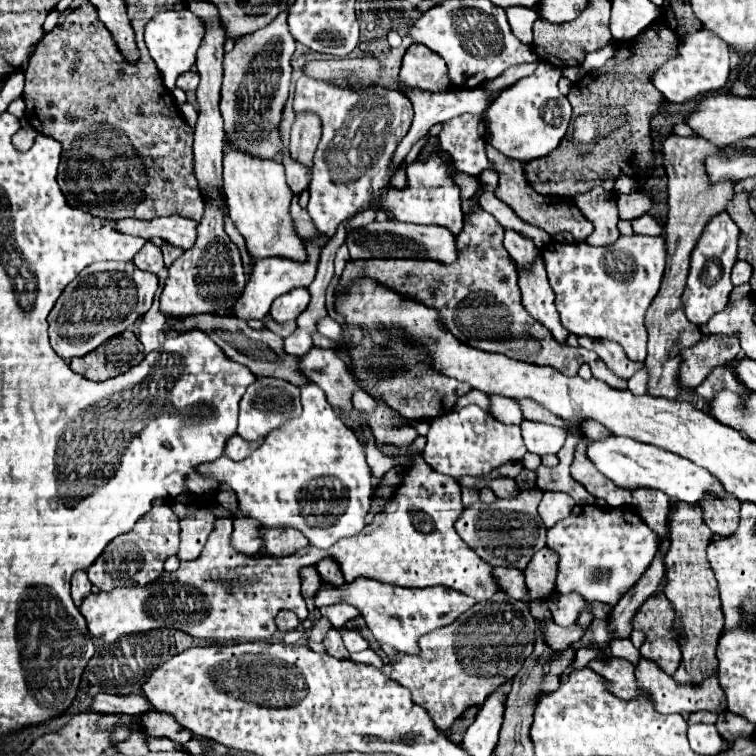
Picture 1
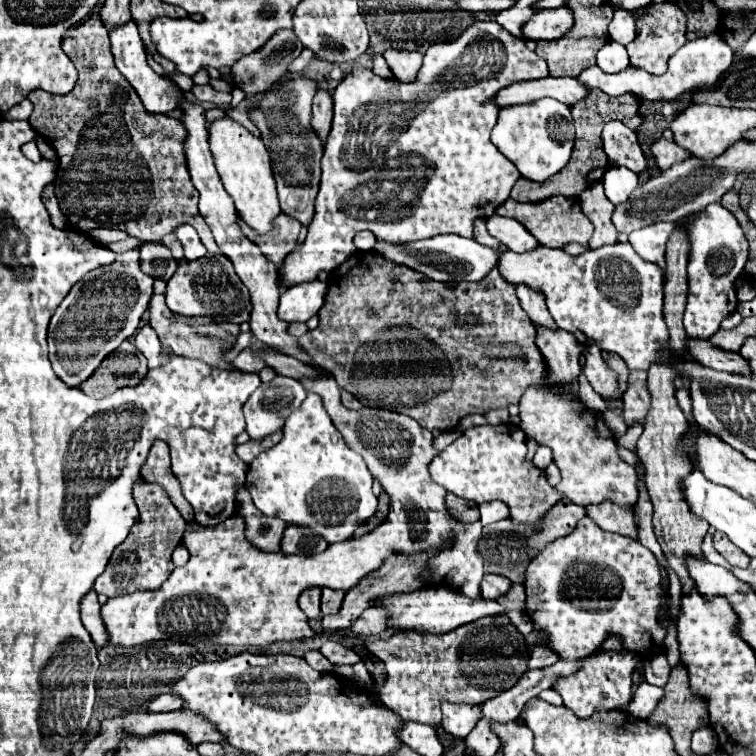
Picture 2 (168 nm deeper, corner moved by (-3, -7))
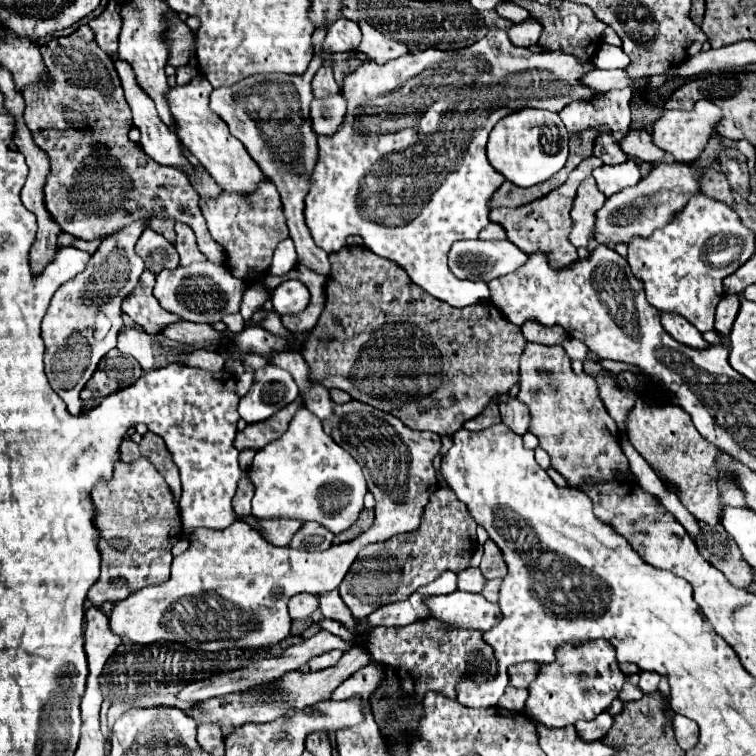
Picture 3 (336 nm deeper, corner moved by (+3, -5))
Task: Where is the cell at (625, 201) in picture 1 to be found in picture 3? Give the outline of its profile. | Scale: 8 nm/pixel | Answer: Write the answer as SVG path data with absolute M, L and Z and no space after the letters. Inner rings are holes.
M658 163L638 185L626 187L620 193L608 197L604 207L596 215L596 241L618 243L628 241L632 235L648 237L652 231L670 223L678 211L686 207L690 197L700 195L700 179L706 175L706 167L694 167L692 163Z

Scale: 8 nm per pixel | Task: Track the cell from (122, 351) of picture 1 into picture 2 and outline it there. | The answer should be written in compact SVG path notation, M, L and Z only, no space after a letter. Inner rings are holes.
M100 369L94 371L92 379L86 379L80 389L90 395L90 397L96 397L96 399L102 399L106 395L112 395L116 389L122 389L122 387L134 387L140 383L140 377L138 375L130 375L130 377L124 377L124 375L112 375L112 373L102 373Z

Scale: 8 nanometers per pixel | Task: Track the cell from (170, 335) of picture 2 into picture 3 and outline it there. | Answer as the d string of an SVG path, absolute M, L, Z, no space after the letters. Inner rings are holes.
M144 271L138 283L138 289L132 291L132 295L122 303L122 311L138 323L148 335L158 335L158 329L162 325L170 325L174 321L182 321L180 317L174 317L174 313L166 313L152 295L154 289L154 273Z

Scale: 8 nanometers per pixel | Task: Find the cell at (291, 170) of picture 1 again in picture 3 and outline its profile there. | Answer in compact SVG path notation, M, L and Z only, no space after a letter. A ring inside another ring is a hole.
M316 55L304 75L282 75L282 73L252 75L232 87L218 87L210 95L210 107L216 115L220 115L226 121L226 125L230 127L230 133L246 145L250 157L260 165L266 179L276 185L284 203L284 217L290 227L290 239L294 241L296 251L298 251L298 263L306 265L308 269L320 275L328 275L330 273L328 255L314 245L310 231L306 229L306 221L304 221L304 199L310 189L310 173L314 171L314 161L318 161L316 133L310 125L310 103L314 99L310 81L320 65L322 65L322 55ZM262 81L294 83L298 91L298 101L300 101L300 113L290 115L290 117L282 115L282 119L274 119L268 113L254 113L254 93L256 93L256 85Z

